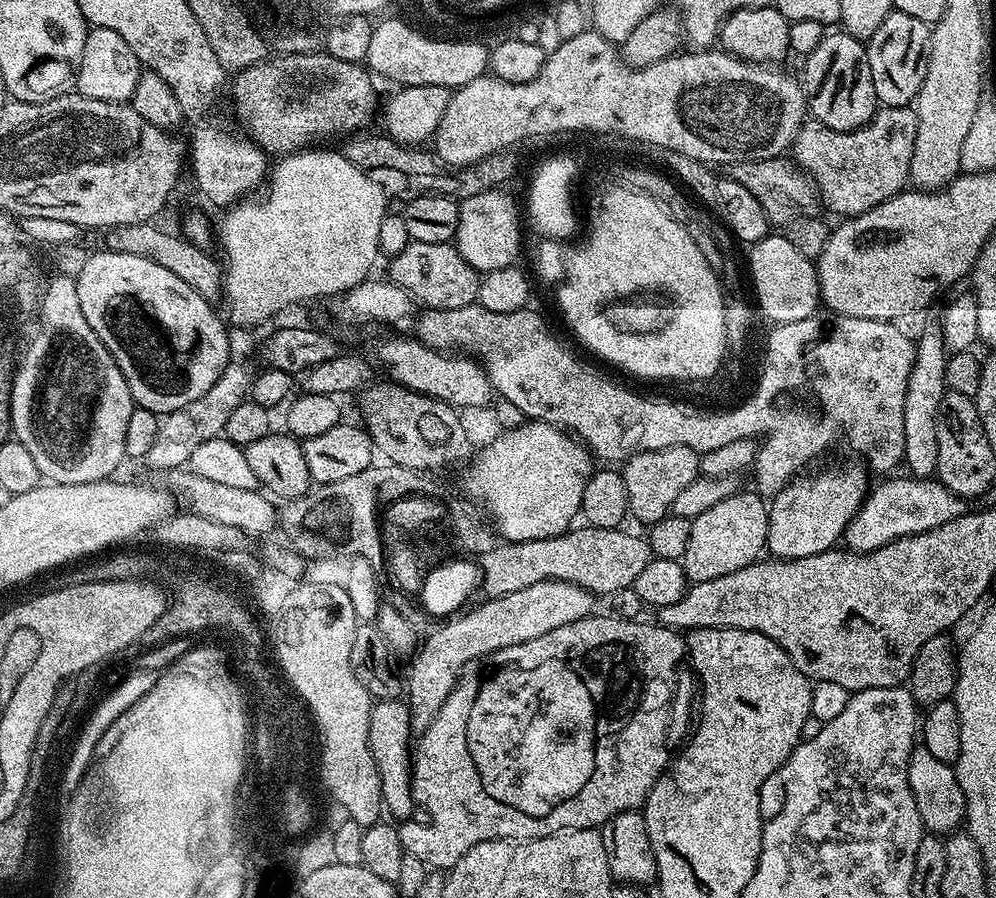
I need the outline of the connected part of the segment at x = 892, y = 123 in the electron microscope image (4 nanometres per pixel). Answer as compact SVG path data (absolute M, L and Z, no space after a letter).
M881 107L868 124L855 128L853 132L830 130L822 122L805 119L798 130L796 141L790 149L791 159L816 183L820 190L820 202L825 209L837 212L840 218L851 218L886 202L891 196L905 191L910 180L910 158L914 158L914 138L918 138L918 118L915 107Z

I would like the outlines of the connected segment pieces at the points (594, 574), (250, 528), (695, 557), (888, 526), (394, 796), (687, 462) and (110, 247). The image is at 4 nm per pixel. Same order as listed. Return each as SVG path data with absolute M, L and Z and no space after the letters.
M585 525L550 538L500 542L478 560L481 591L484 590L483 595L492 599L544 580L568 581L596 596L609 596L631 588L634 579L653 559L653 555L643 535L636 536L624 531L622 528Z
M187 467L165 471L163 476L163 487L171 493L175 503L185 513L200 515L212 522L237 527L248 538L277 531L277 505L272 505L273 501L263 491L237 490L235 486L221 486L219 482L210 482L199 474L188 471Z
M737 490L732 495L722 498L722 502L714 502L710 510L698 514L690 526L690 543L686 545L686 554L682 561L684 573L693 584L710 582L710 578L722 578L724 574L734 574L734 570L742 570L755 564L765 555L768 546L768 504L765 497L755 490L743 492Z
M894 476L884 484L873 487L865 497L864 504L850 521L843 539L845 547L854 552L873 552L900 537L925 533L936 529L964 515L968 510L967 501L954 495L944 484L937 480L918 480L913 476L898 478Z
M403 699L376 700L370 710L370 754L374 754L374 766L378 766L378 778L382 782L384 812L393 821L404 822L417 807L412 790L412 765L414 752L408 743L414 740L412 712Z
M666 446L662 450L646 450L628 457L622 464L626 482L626 498L631 519L650 526L671 513L674 498L700 475L700 456L686 446Z
M145 222L143 224L123 224L117 228L107 229L103 233L103 247L109 252L121 252L122 254L138 254L138 258L150 258L150 262L158 262L158 266L163 266L165 270L170 270L170 274L175 274L190 286L190 290L198 290L202 298L209 302L219 301L222 296L222 268L211 256L208 250L190 240L183 235L175 236L172 232L163 232L160 228L155 228L155 223Z

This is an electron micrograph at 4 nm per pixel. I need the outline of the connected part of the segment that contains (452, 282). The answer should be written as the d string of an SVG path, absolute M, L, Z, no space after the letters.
M409 242L401 252L395 253L388 264L387 279L407 290L417 305L425 309L458 310L458 306L477 303L481 273L475 272L451 244Z

